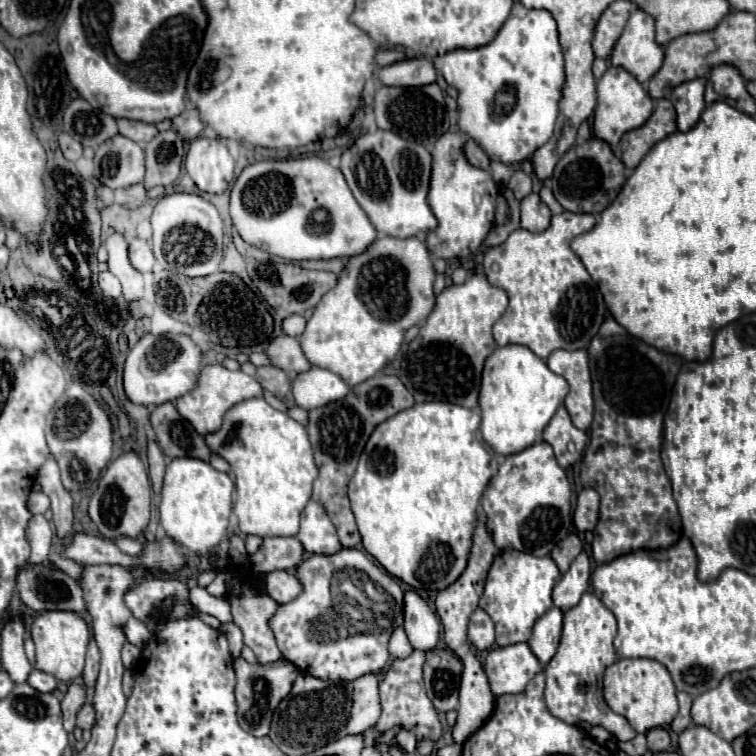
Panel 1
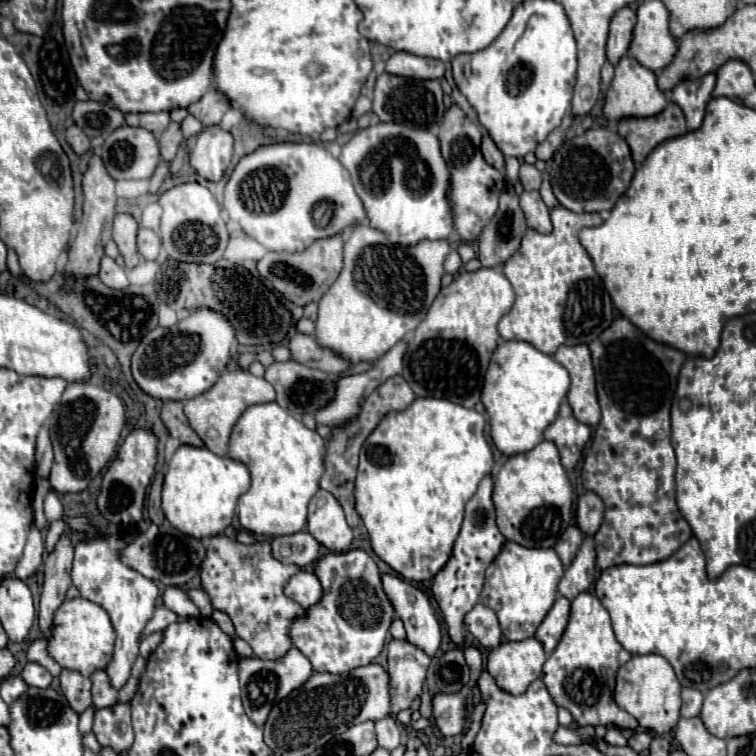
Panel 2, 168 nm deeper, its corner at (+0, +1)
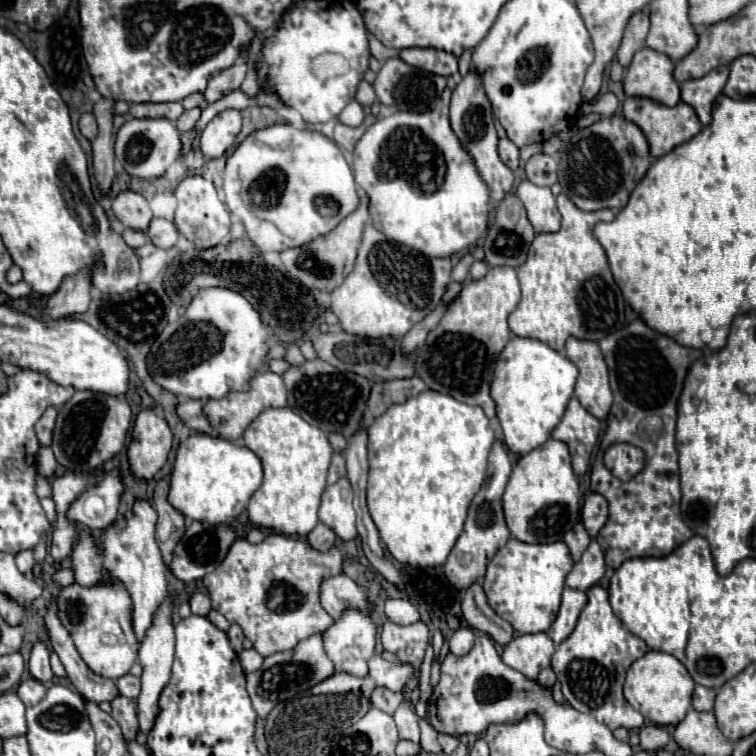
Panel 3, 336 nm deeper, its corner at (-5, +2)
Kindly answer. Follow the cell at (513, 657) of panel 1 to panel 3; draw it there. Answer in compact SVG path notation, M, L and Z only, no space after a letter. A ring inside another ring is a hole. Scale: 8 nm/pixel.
M547 633L517 635L503 651L503 663L521 671L529 679L537 679L541 669L547 669L551 655L555 653L555 643Z

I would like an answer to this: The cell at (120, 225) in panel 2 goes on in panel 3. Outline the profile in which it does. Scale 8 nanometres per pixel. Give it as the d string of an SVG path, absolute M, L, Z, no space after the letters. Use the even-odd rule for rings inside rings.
M121 191L117 197L113 197L111 211L121 221L123 227L133 229L147 229L153 219L147 199L135 191Z

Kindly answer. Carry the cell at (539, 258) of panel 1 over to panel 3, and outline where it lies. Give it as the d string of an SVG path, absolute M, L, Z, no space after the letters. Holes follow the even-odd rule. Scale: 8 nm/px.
M563 193L557 195L557 207L563 215L561 231L535 235L529 247L527 261L517 271L519 281L521 281L521 303L509 315L509 327L519 337L537 337L539 341L545 341L551 349L563 351L567 337L571 335L577 339L601 341L601 337L607 337L609 333L621 329L625 325L625 299L621 295L621 289L613 281L605 249L593 237L595 223L615 219L613 211L611 209L601 209L601 211L591 211L591 213L581 211Z

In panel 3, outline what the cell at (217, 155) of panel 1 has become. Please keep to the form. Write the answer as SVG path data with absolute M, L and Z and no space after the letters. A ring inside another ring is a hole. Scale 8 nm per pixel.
M227 109L215 115L209 125L201 131L201 151L205 157L221 157L235 141L235 135L241 131L241 113Z

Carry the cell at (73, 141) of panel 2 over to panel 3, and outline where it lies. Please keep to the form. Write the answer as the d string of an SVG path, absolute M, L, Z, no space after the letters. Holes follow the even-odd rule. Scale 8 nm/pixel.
M83 113L79 119L79 129L87 139L95 139L97 137L97 121L93 117L93 113Z

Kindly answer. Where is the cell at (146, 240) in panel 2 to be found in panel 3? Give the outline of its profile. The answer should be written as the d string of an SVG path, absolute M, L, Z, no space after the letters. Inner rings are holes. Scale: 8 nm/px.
M159 217L151 221L147 233L149 233L151 243L153 243L155 247L161 247L161 249L173 247L173 245L177 243L177 239L179 239L179 233L177 233L177 227L173 225L173 221L169 221L169 219L159 219Z

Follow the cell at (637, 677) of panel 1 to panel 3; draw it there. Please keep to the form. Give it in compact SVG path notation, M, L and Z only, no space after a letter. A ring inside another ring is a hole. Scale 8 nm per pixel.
M649 651L627 669L625 699L649 723L655 723L655 725L677 725L679 721L683 721L685 713L691 707L693 687L695 687L695 681L693 681L693 677L689 675L689 671L685 669L685 665L681 661L677 661L669 653Z

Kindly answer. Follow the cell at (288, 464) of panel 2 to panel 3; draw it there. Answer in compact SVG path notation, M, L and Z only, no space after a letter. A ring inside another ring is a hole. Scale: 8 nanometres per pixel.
M285 407L265 409L247 427L243 441L253 453L257 453L265 471L263 485L253 493L247 505L249 521L275 533L305 537L319 523L317 511L333 455L327 435Z

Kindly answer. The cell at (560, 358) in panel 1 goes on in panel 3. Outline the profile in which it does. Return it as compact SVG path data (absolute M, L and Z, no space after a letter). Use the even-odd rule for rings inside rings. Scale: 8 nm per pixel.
M569 337L565 345L565 355L579 369L575 397L591 415L595 415L597 419L607 419L609 407L613 403L613 393L609 387L609 371L599 345L595 341Z

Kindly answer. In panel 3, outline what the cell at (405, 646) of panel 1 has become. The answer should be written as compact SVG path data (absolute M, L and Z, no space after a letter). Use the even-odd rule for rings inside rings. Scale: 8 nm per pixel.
M387 599L385 601L385 615L399 625L411 625L411 623L419 621L417 609L407 599Z

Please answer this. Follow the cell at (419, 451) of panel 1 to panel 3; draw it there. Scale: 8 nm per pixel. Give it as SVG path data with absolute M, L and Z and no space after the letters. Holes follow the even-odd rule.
M431 389L407 399L403 405L391 405L369 425L367 505L379 529L381 541L399 563L407 563L411 567L435 567L445 563L449 551L463 531L469 503L485 479L487 455L493 441L495 433L489 427L489 419L481 407L461 403Z

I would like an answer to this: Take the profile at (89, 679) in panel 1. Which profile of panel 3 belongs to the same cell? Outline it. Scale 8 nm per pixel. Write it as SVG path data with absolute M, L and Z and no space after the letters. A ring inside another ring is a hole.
M117 697L111 701L113 705L113 719L121 725L123 729L123 735L127 741L135 741L137 737L137 729L139 729L139 723L137 723L137 713L135 713L135 701L127 699L127 697Z

